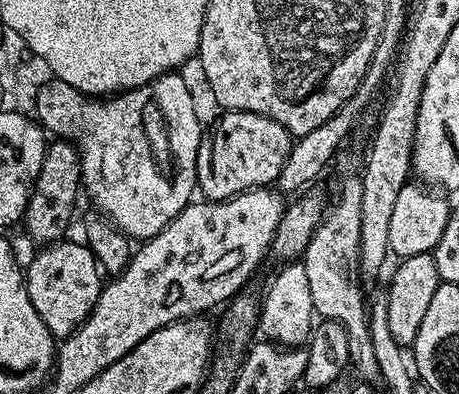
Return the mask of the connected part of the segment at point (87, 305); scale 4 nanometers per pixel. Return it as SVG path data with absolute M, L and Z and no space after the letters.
M59 240L43 245L42 250L27 265L24 270L28 300L32 300L32 308L40 312L40 320L53 334L61 340L81 326L82 321L92 312L96 300L104 285L104 274L98 264L98 259L89 246L78 242Z

